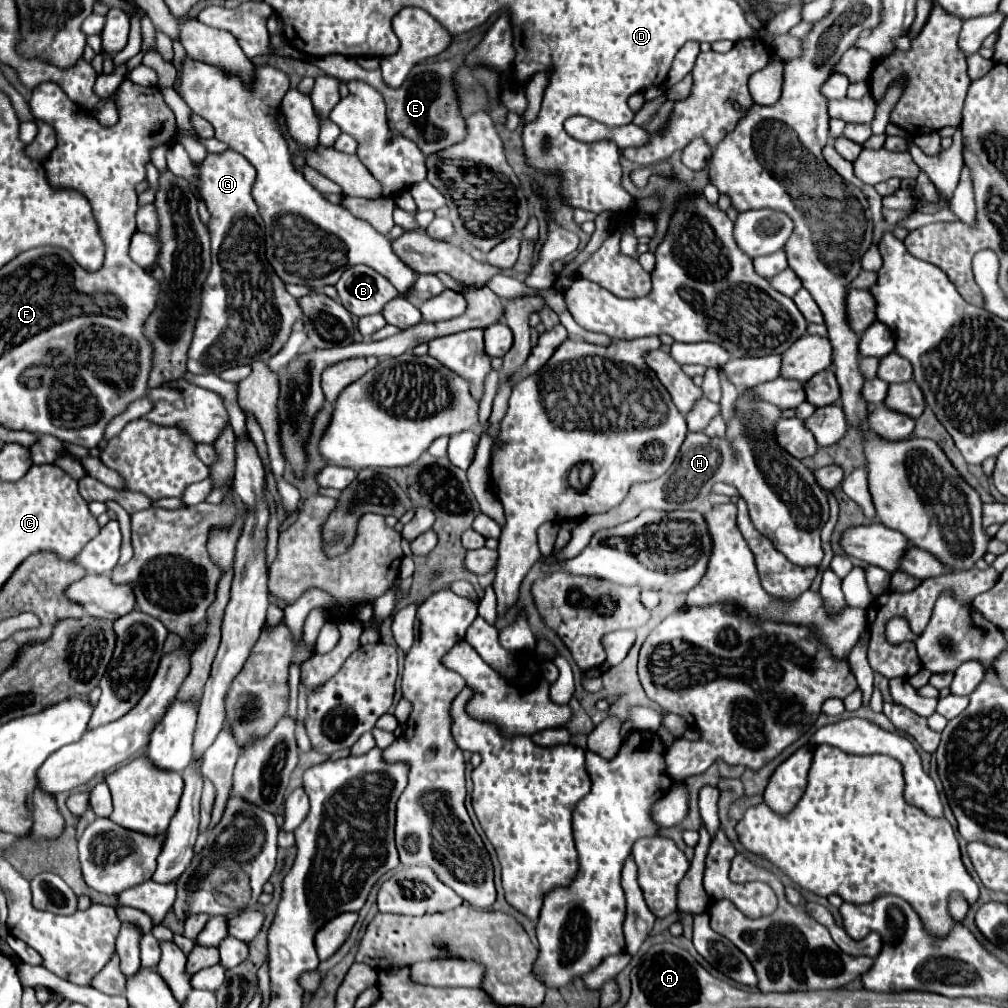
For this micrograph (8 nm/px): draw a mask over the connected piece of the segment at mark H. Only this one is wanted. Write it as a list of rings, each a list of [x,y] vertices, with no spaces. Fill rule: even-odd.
[[[741,395],[737,399],[737,411],[727,427],[725,439],[709,439],[707,435],[689,433],[673,467],[665,475],[649,483],[635,483],[627,499],[619,507],[603,515],[585,517],[581,525],[571,531],[571,541],[561,549],[561,553],[559,549],[555,549],[553,557],[557,561],[577,557],[595,531],[625,523],[649,507],[659,511],[699,509],[707,499],[711,487],[717,481],[723,481],[733,485],[747,501],[755,529],[769,541],[773,541],[777,551],[781,551],[799,567],[819,567],[825,557],[825,551],[821,547],[821,527],[829,519],[827,493],[817,485],[811,469],[807,469],[799,459],[791,457],[775,443],[773,425],[779,415],[781,411],[777,407]]]

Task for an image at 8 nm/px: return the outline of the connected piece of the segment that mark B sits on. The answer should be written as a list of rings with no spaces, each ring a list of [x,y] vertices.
[[[367,265],[349,267],[335,287],[339,291],[339,301],[355,317],[381,313],[383,305],[399,295],[389,279]]]

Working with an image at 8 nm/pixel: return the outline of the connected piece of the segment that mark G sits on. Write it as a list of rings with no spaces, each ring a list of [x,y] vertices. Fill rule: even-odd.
[[[175,143],[167,151],[167,167],[175,175],[185,177],[191,183],[191,191],[195,191],[195,187],[199,189],[199,195],[203,197],[211,213],[209,233],[211,233],[213,267],[201,293],[201,315],[197,319],[193,343],[187,353],[187,369],[195,375],[205,375],[205,373],[219,375],[229,367],[251,365],[257,359],[267,361],[287,341],[291,333],[291,325],[297,321],[297,317],[301,317],[301,309],[297,305],[297,299],[285,291],[285,283],[275,275],[273,267],[265,259],[265,223],[251,197],[251,187],[255,181],[253,165],[241,153],[227,149],[223,153],[209,153],[197,169],[191,165],[191,159],[185,153],[183,145]]]

